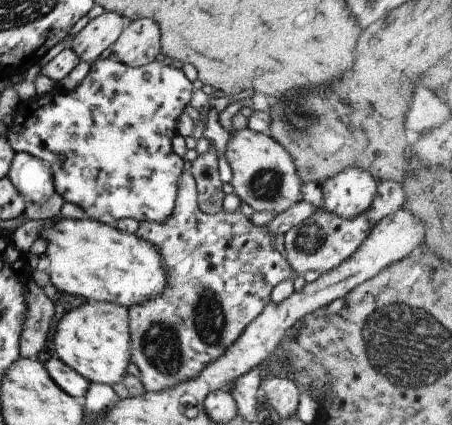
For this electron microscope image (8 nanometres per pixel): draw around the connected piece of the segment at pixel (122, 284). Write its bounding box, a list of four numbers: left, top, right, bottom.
[39,215,166,309]

